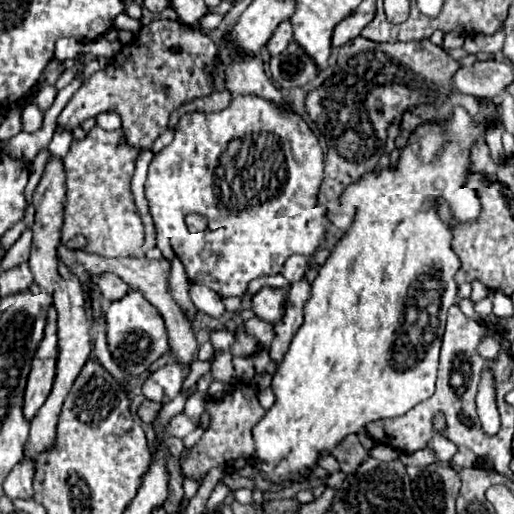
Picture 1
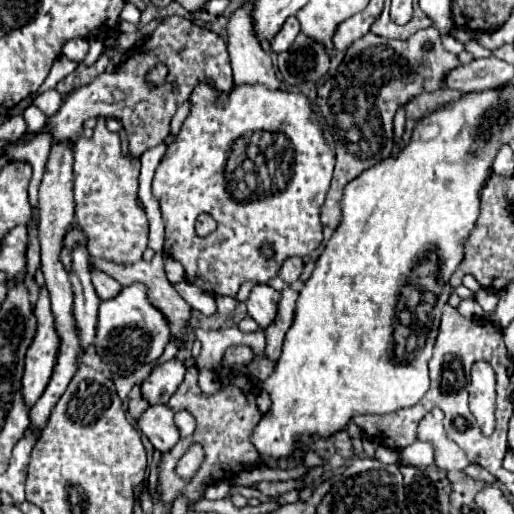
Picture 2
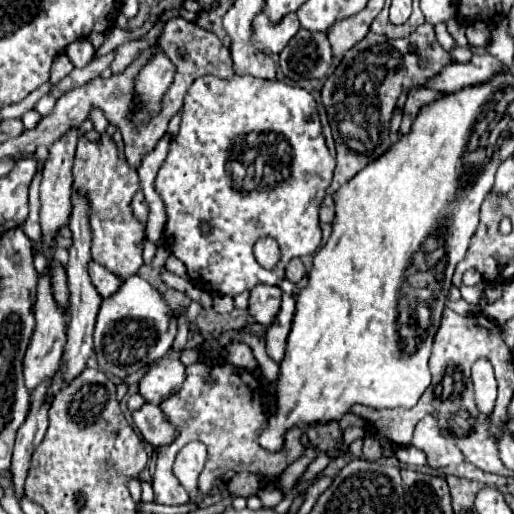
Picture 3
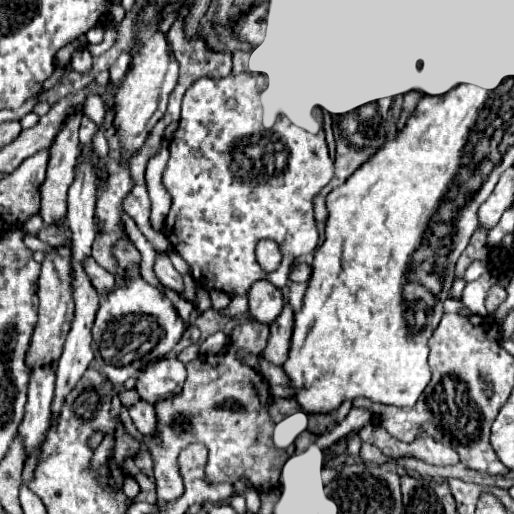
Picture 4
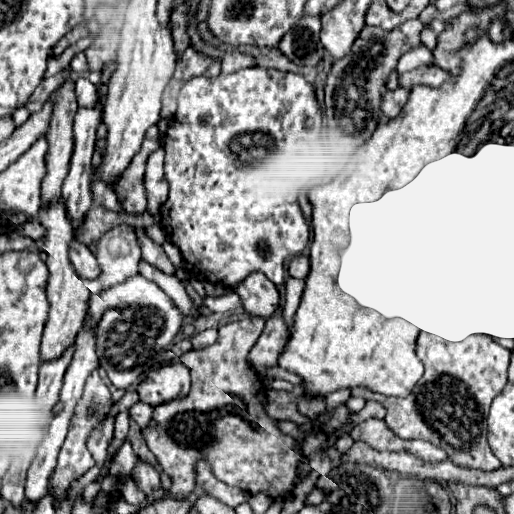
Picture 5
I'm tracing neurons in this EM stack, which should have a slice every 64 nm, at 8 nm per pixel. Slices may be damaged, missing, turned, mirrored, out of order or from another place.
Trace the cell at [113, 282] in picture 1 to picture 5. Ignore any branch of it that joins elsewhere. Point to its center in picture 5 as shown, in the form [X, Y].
[84, 262]

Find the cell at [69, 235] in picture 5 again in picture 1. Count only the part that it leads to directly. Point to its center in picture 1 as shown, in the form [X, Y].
[44, 365]

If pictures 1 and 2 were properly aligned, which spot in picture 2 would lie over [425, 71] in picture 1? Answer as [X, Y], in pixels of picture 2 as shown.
[432, 70]

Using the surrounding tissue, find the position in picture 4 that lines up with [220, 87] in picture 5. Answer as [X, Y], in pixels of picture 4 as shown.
[226, 92]

